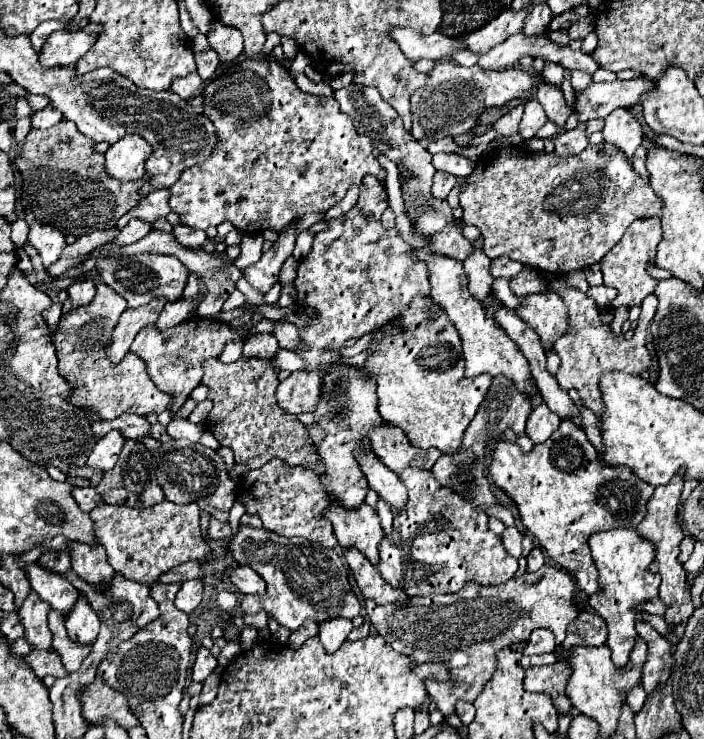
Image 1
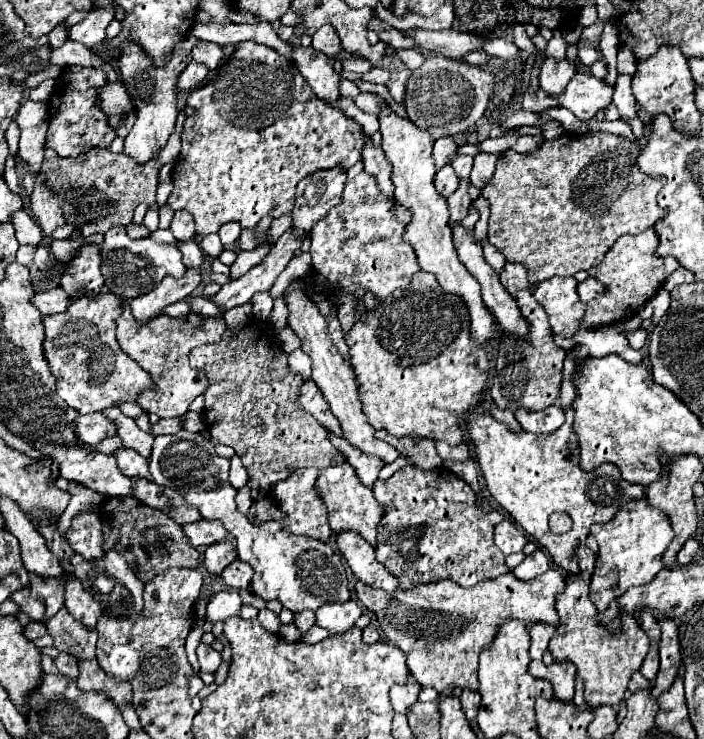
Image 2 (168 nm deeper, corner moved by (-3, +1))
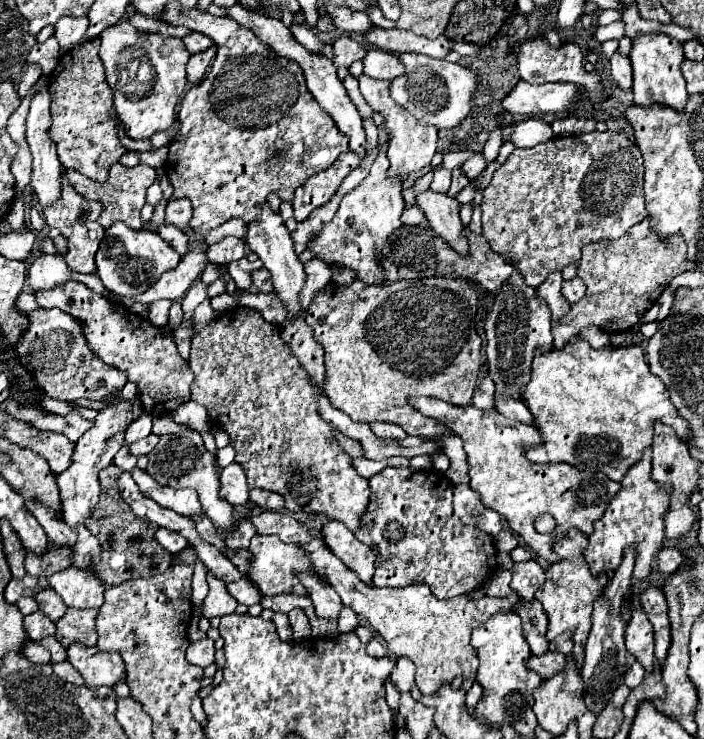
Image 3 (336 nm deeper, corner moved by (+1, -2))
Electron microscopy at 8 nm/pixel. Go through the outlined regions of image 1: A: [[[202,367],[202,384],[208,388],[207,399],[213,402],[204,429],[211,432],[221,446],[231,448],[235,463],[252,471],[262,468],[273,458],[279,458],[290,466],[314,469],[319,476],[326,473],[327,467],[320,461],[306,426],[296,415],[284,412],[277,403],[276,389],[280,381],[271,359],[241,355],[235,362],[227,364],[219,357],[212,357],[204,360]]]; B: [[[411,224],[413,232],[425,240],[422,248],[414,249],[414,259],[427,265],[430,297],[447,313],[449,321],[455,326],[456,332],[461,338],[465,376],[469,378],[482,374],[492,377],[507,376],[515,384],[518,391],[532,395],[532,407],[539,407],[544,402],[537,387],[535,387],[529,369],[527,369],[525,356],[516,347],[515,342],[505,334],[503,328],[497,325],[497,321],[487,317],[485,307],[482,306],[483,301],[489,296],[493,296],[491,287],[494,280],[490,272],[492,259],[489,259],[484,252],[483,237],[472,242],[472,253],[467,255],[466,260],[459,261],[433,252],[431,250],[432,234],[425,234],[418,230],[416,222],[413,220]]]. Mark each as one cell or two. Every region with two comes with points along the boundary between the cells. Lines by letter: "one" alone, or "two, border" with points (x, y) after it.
A: one
B: two, border (462, 261), (463, 270), (468, 280), (468, 290), (481, 302)

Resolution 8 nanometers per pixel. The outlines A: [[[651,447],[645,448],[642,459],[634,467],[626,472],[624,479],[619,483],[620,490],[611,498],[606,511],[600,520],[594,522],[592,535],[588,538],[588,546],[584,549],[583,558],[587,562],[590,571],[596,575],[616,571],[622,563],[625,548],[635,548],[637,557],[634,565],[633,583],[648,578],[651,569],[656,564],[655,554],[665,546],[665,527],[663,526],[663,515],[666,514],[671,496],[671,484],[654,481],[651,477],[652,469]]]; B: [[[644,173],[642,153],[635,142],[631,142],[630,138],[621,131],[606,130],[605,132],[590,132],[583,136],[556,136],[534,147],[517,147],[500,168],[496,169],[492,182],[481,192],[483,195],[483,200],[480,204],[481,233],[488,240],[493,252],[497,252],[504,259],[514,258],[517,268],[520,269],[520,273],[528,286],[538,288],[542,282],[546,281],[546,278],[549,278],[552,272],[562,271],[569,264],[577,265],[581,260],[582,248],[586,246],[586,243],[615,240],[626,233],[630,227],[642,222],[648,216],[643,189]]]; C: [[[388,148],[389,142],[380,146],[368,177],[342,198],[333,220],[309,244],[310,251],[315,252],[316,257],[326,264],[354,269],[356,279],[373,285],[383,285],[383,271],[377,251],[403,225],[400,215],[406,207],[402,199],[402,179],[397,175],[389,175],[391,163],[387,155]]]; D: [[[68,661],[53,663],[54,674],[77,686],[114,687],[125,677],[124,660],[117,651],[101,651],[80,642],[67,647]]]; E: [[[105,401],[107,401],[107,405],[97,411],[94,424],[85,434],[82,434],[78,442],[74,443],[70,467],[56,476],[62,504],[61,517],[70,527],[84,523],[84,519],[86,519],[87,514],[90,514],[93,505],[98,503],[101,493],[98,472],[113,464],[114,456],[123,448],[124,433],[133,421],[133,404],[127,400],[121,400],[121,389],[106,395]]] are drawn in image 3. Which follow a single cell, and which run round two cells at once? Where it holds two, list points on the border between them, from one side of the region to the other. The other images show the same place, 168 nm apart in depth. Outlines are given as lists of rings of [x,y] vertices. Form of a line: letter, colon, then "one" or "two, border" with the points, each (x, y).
A: one
B: one
C: one
D: two, border (68, 660), (81, 675), (85, 684)
E: one

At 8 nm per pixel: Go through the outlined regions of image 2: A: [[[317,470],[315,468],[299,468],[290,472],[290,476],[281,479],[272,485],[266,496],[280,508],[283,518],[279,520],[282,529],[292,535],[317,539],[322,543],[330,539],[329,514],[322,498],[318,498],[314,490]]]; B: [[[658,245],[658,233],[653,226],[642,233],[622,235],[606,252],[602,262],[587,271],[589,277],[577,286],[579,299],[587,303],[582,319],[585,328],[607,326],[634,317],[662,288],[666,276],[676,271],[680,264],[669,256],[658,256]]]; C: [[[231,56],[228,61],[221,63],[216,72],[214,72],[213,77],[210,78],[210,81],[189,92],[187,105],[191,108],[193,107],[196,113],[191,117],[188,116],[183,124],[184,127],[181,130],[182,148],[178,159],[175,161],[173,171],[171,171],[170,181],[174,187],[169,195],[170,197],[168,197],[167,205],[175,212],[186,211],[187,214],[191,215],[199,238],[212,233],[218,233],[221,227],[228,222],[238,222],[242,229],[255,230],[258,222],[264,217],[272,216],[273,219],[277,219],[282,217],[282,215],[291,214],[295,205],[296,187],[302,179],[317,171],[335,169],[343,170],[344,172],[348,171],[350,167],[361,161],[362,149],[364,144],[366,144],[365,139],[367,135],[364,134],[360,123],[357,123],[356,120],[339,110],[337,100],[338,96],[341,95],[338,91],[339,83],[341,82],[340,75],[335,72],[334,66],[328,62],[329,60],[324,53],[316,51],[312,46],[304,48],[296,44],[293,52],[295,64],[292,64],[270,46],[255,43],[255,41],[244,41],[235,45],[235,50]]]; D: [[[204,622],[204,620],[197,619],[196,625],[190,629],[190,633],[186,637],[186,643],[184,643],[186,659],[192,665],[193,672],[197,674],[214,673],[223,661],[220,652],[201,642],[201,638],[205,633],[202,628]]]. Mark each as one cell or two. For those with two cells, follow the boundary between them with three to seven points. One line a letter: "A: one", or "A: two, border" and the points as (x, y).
A: one
B: two, border (589, 277), (597, 278), (606, 288), (606, 291), (586, 302)
C: two, border (295, 63), (310, 89), (320, 98), (325, 99), (338, 108)
D: two, border (201, 642), (195, 649), (201, 672)

